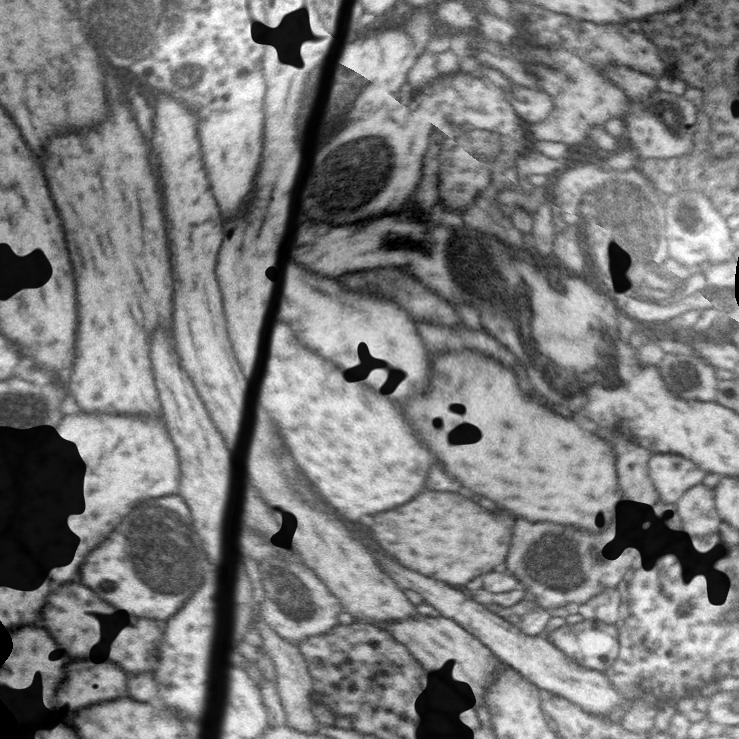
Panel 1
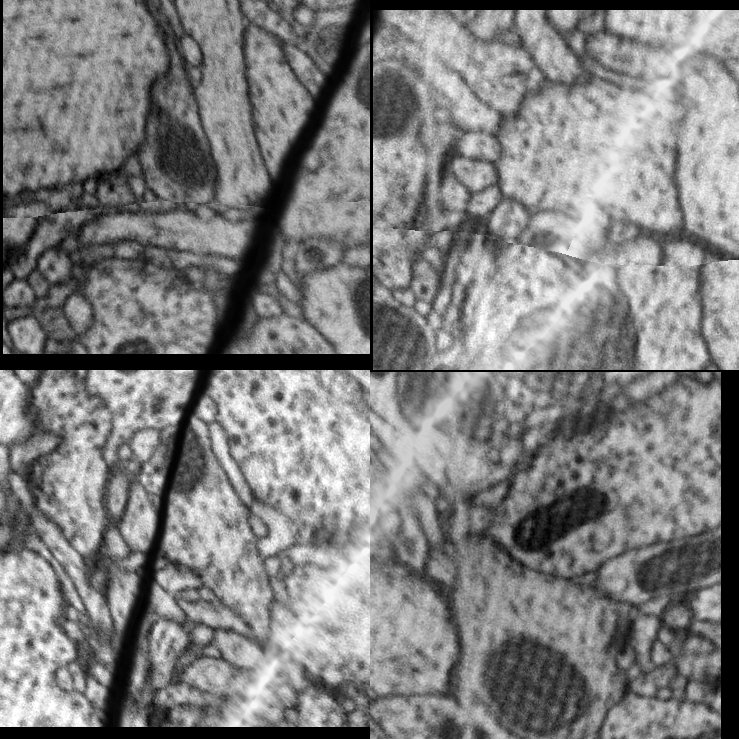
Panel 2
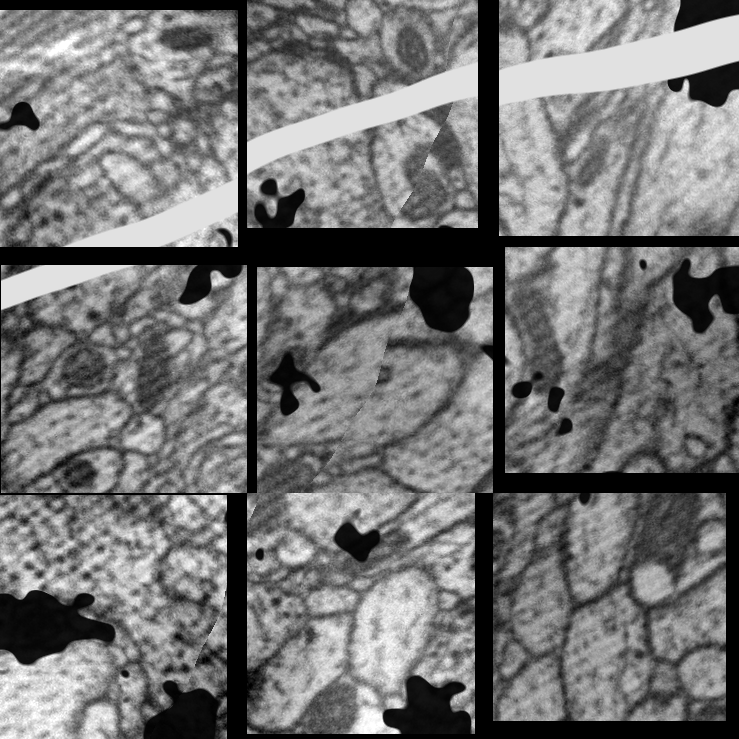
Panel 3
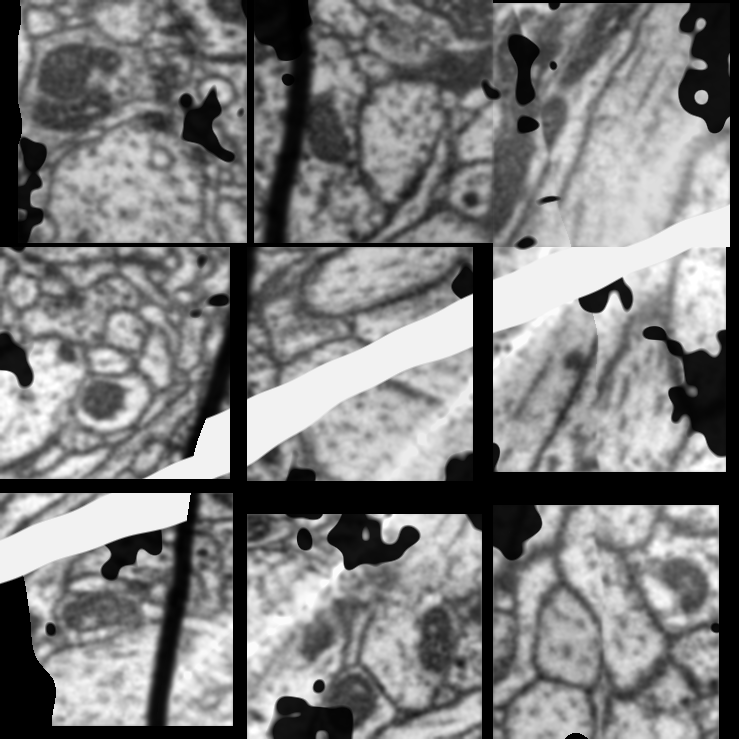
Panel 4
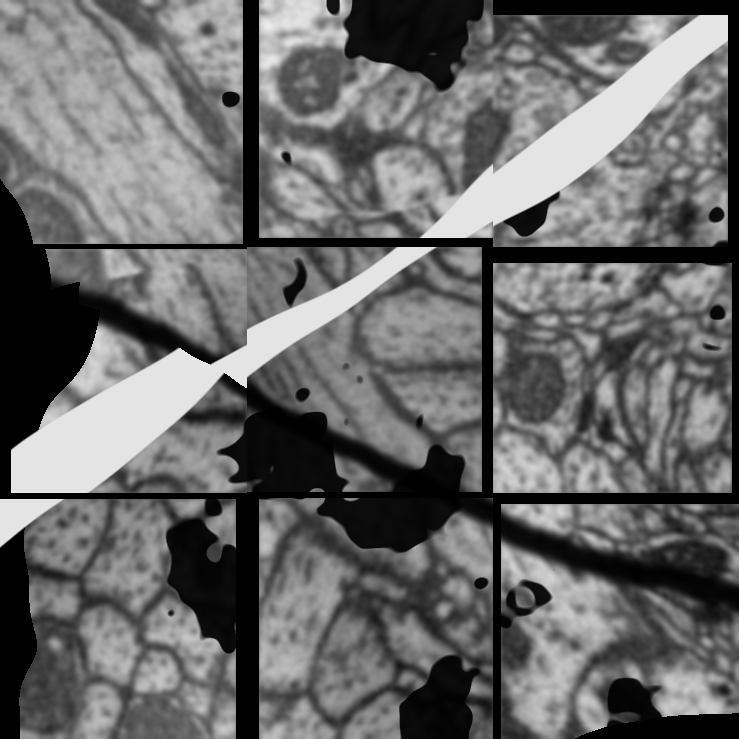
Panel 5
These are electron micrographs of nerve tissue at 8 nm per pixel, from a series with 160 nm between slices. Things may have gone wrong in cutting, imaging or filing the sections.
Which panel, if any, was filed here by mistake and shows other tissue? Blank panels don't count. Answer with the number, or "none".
2

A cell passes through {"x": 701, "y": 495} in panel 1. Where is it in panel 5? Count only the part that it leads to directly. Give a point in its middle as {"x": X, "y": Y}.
{"x": 705, "y": 419}

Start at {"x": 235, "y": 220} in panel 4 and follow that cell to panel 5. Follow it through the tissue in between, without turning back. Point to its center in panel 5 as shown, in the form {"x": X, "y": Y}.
{"x": 699, "y": 285}

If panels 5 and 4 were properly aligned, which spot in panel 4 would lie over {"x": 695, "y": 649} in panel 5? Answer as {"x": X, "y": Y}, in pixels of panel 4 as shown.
{"x": 266, "y": 678}

